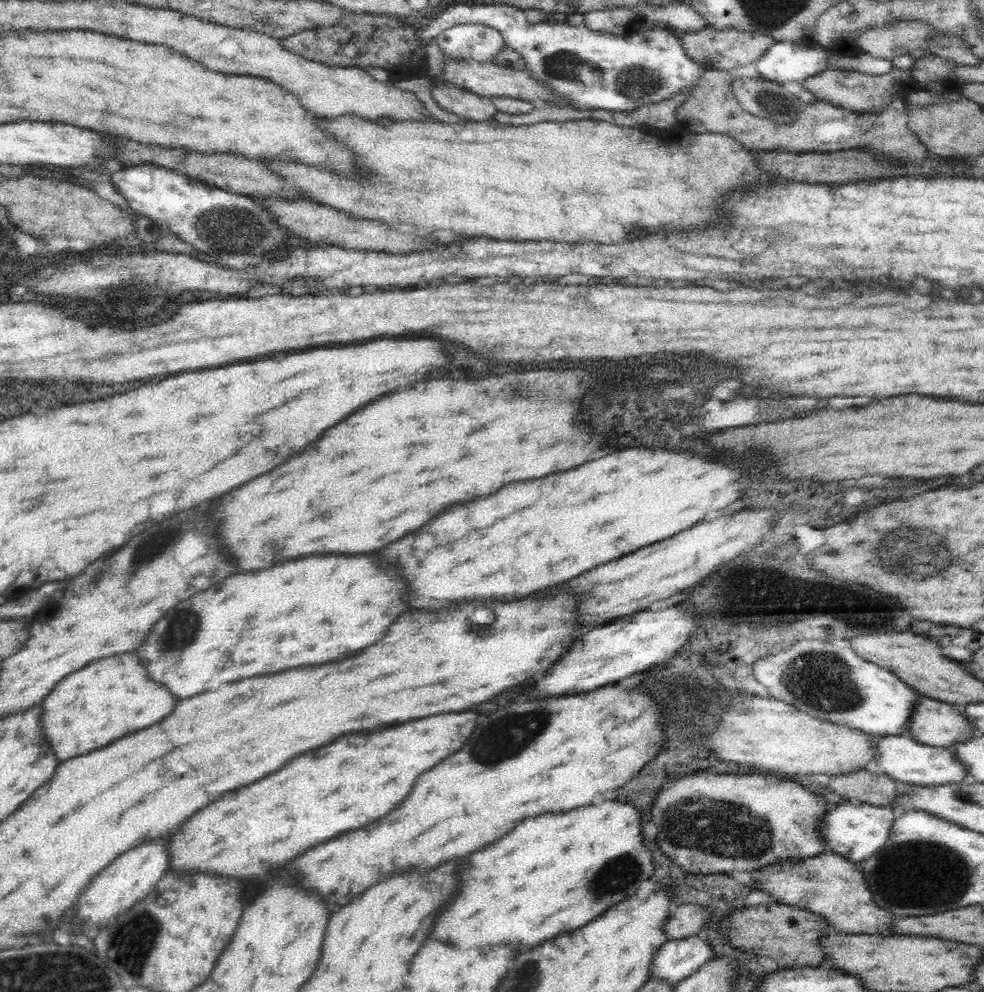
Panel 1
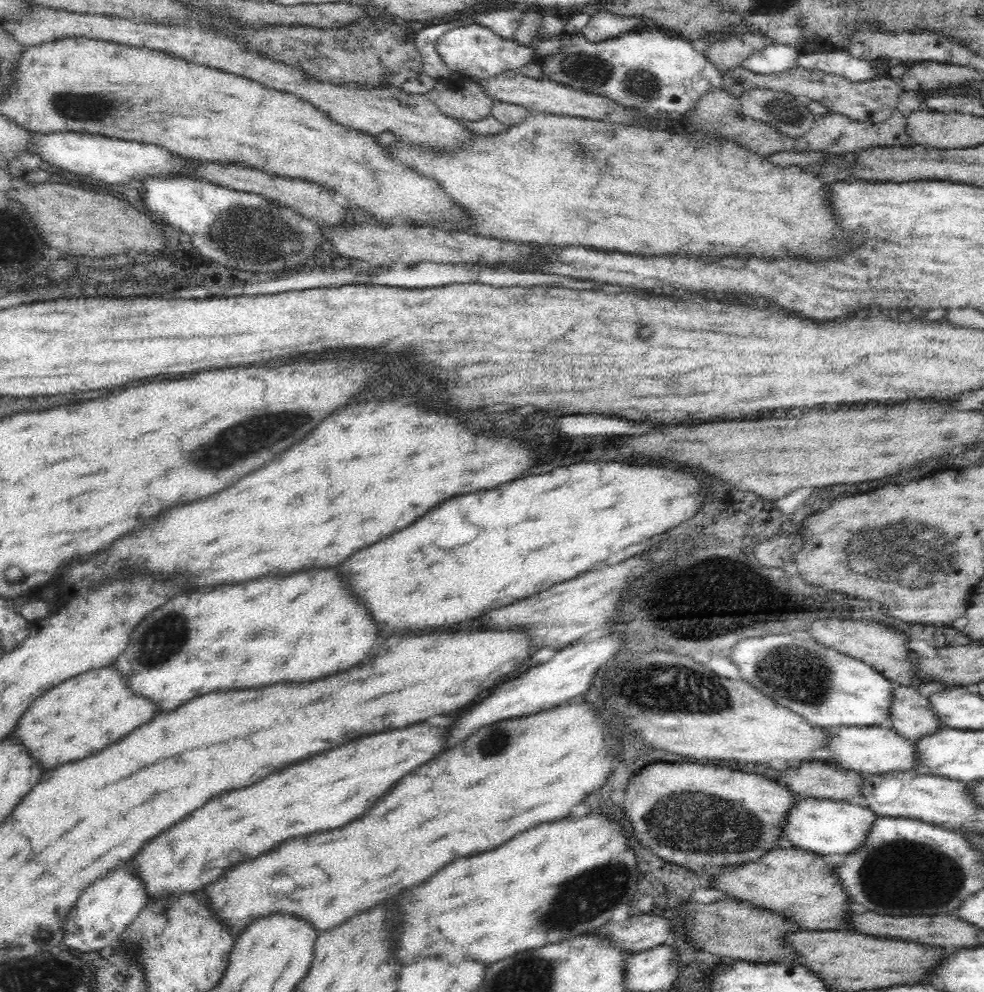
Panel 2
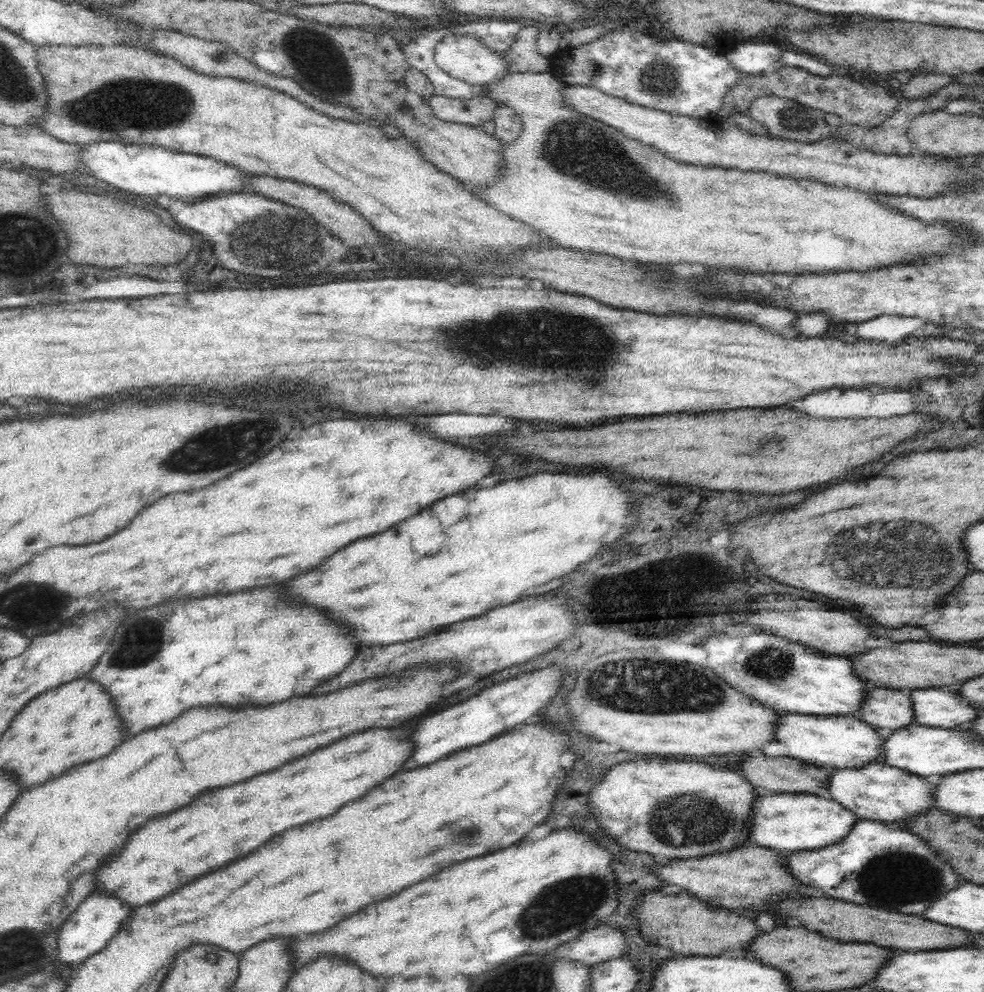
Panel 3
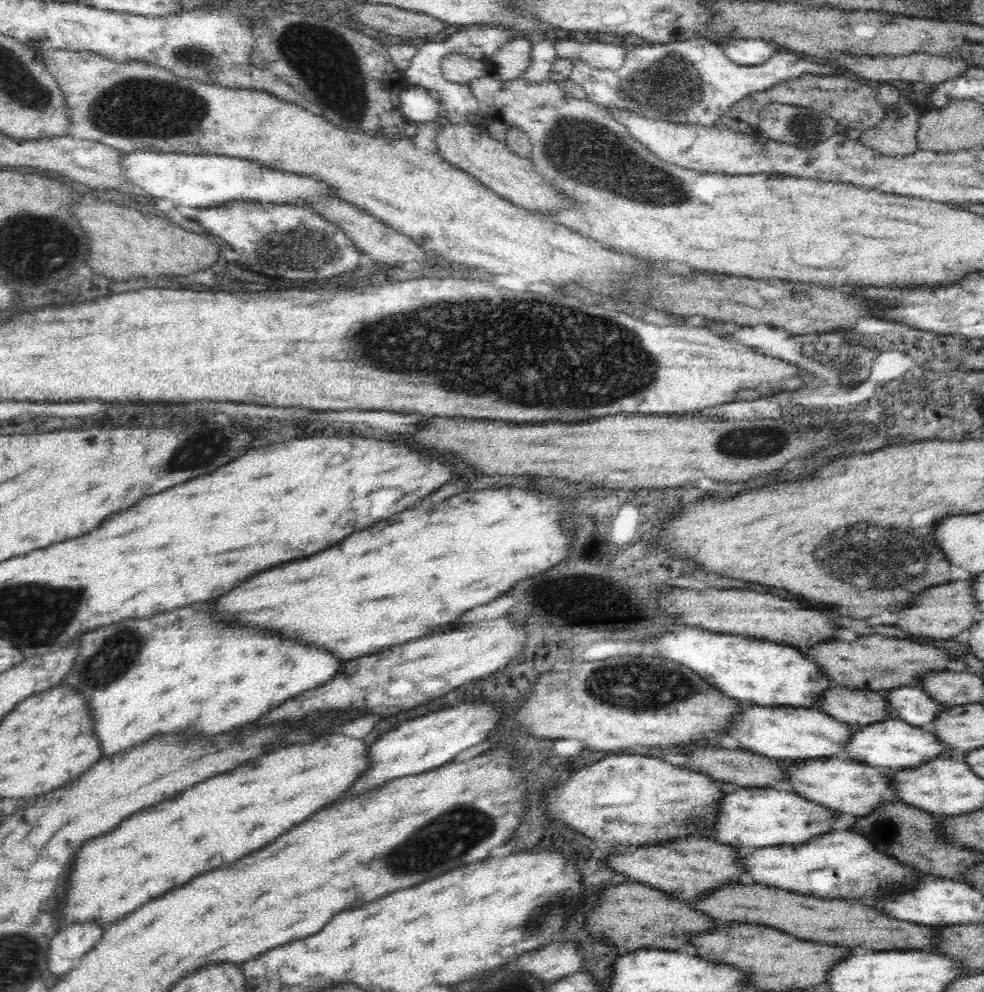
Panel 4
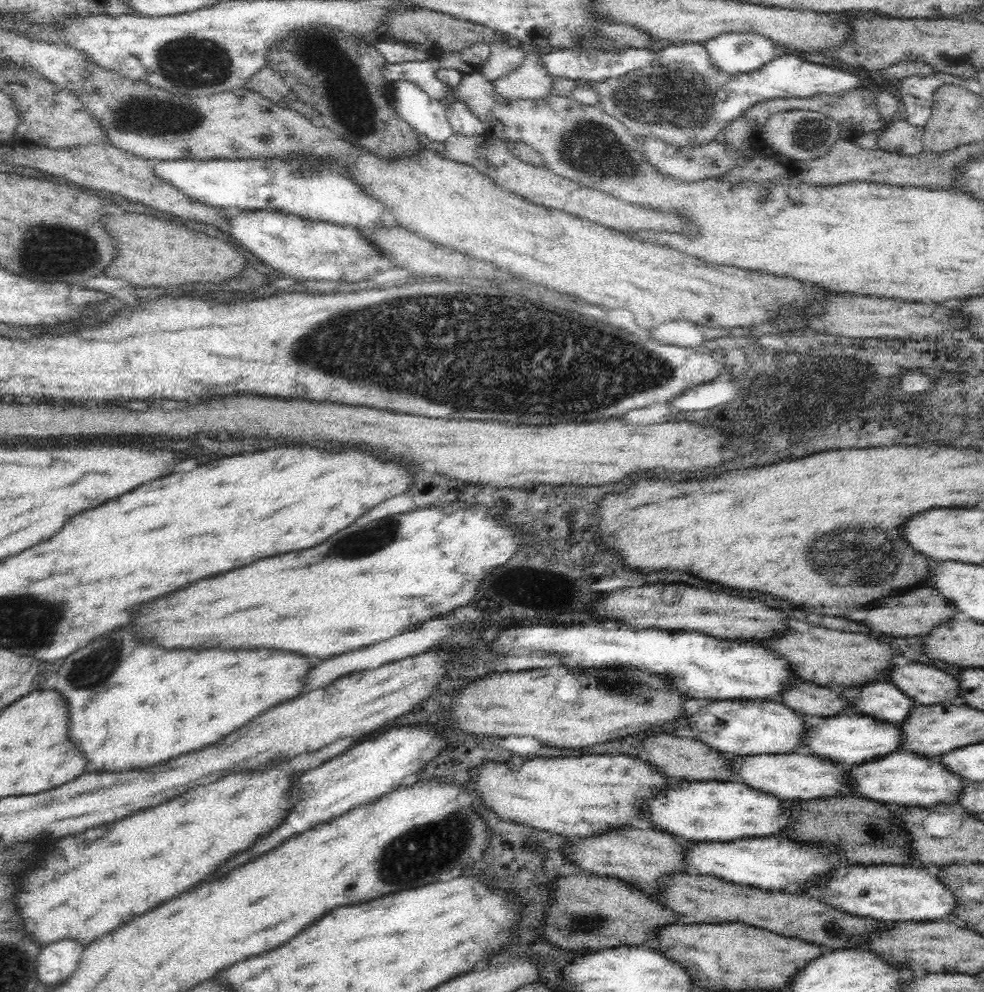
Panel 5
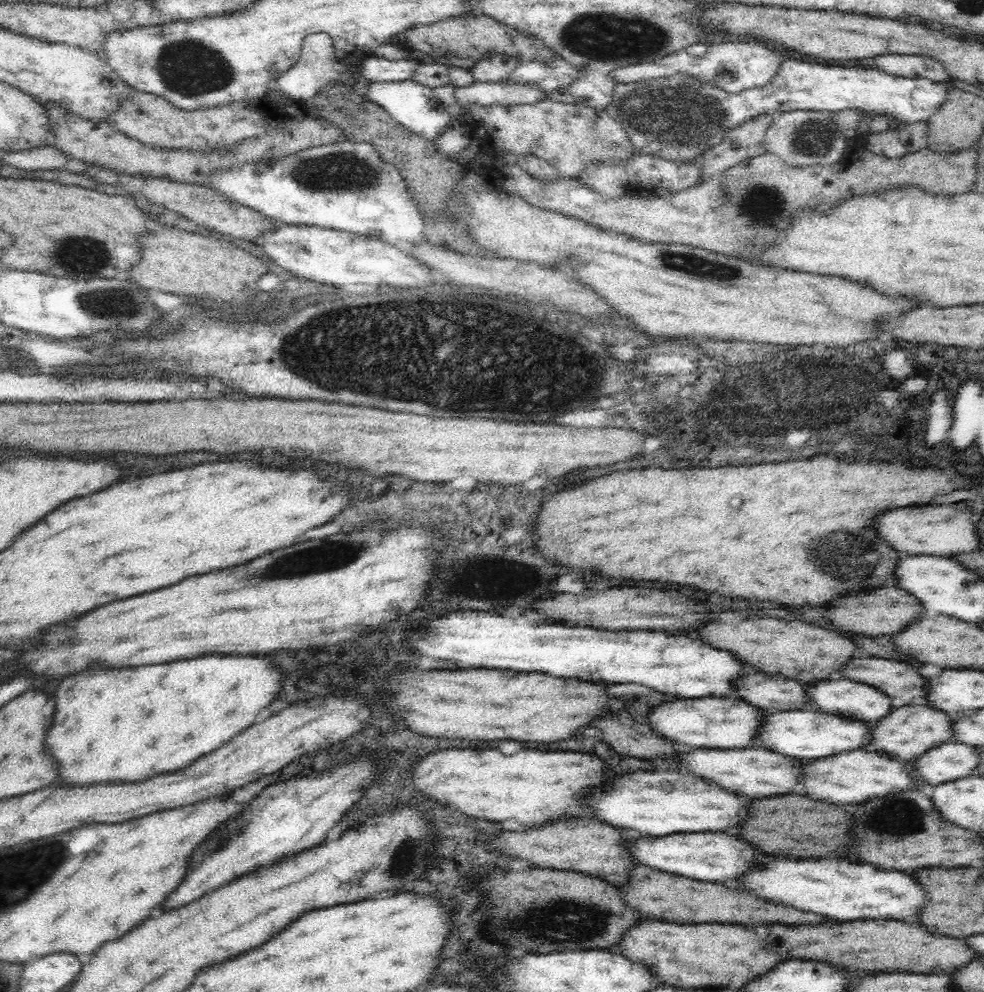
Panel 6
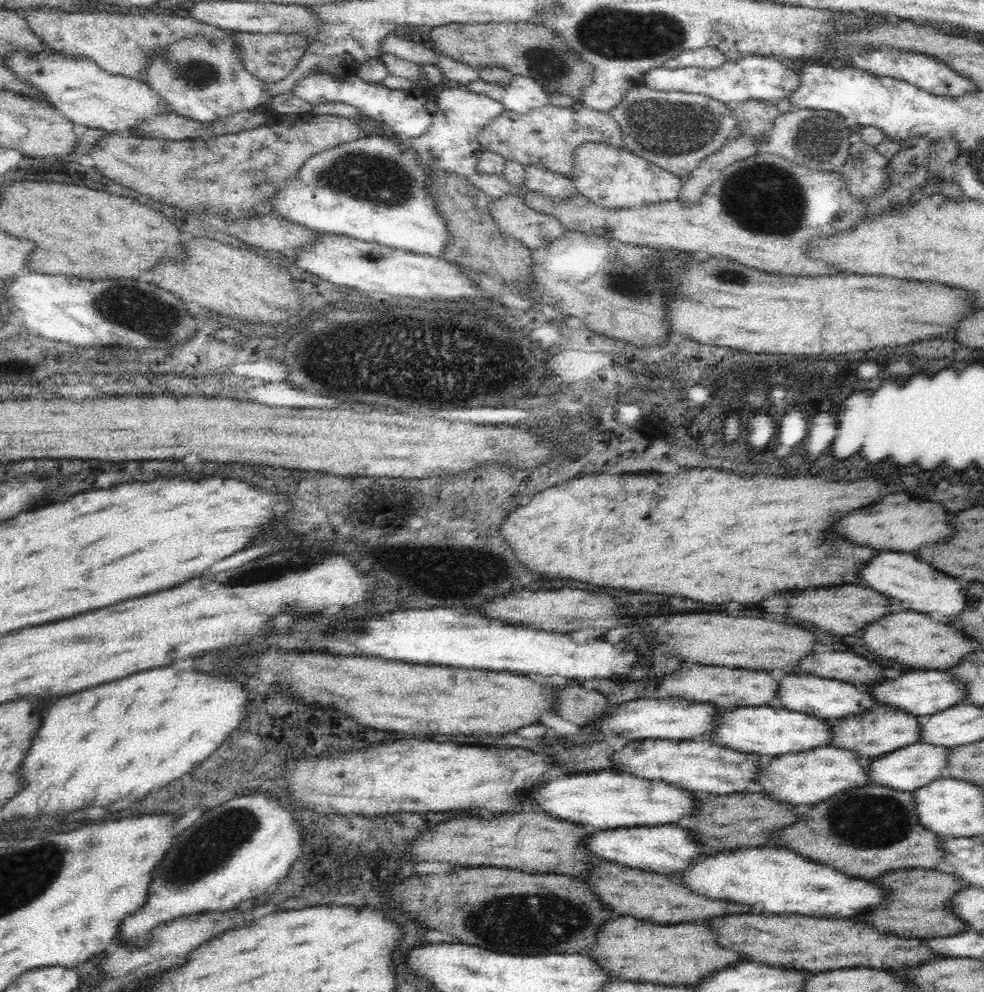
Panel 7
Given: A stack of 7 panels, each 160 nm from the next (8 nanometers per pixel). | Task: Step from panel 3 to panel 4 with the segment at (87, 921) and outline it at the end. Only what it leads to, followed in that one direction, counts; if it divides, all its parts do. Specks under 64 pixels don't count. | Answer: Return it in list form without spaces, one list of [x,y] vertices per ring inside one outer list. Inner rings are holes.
[[[98,923],[69,924],[58,931],[48,950],[48,970],[52,976],[68,974],[90,948],[97,944],[104,927]]]

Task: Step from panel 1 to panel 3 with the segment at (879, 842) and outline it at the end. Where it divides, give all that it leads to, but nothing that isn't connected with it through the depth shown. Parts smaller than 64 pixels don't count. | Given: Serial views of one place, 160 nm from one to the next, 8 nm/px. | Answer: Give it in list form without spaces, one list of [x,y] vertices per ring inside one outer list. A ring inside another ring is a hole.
[[[759,791],[748,814],[748,840],[752,845],[771,849],[781,856],[814,850],[840,842],[858,818],[832,798],[821,793],[769,793]]]

